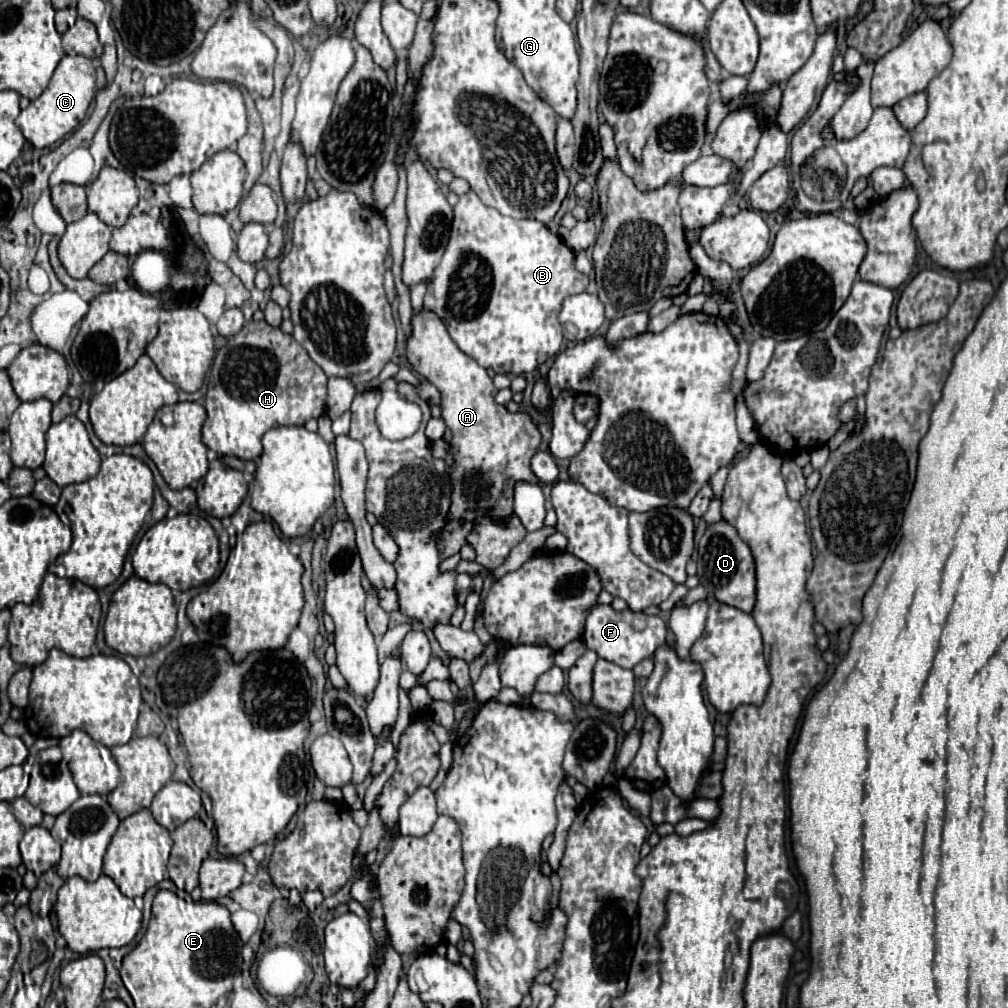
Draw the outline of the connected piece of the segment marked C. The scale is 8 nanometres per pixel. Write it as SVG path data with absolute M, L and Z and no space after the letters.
M63 56L57 64L45 92L31 100L31 104L17 116L17 126L35 148L49 148L75 130L95 98L96 68L93 60L85 56Z

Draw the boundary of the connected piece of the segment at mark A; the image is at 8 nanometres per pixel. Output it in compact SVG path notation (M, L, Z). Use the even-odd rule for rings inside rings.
M421 312L413 316L413 336L407 340L407 360L411 368L429 380L441 394L441 418L445 420L445 434L443 440L449 444L445 462L445 472L449 474L451 482L451 506L447 514L445 526L437 534L437 550L441 558L449 558L461 550L461 546L467 544L467 536L471 534L473 526L477 524L477 518L493 518L493 520L505 520L509 514L513 514L513 487L518 481L539 483L539 479L531 470L531 458L541 446L541 432L533 418L527 412L509 412L505 406L495 402L497 388L493 380L489 378L487 370L479 366L471 356L463 354L457 344L447 334L445 324L435 316L433 312Z

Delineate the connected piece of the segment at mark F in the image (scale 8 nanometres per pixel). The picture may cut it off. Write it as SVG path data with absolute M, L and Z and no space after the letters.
M605 604L591 606L587 610L587 616L585 616L585 632L583 632L583 640L585 640L587 648L595 650L599 654L599 658L615 662L621 668L633 668L641 660L649 658L659 646L665 644L667 624L663 622L661 616L647 616L647 628L645 630L633 630L631 628L633 618L637 618L637 614L631 610L617 612Z

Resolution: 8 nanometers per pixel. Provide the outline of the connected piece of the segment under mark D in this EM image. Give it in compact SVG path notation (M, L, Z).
M725 520L711 524L703 538L699 540L699 556L697 556L697 576L701 584L715 594L715 598L723 604L735 606L747 614L753 612L757 592L755 592L755 558L751 548L737 536L735 528Z

